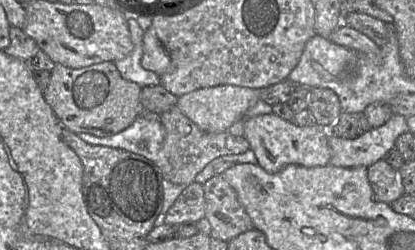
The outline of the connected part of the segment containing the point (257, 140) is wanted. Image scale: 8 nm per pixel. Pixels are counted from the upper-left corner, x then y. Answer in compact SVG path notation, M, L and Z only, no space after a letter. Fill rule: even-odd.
M275 113L247 118L244 124L244 138L256 155L258 165L268 173L277 173L290 164L304 167L326 166L331 158L328 144L329 128L313 124L298 126Z

